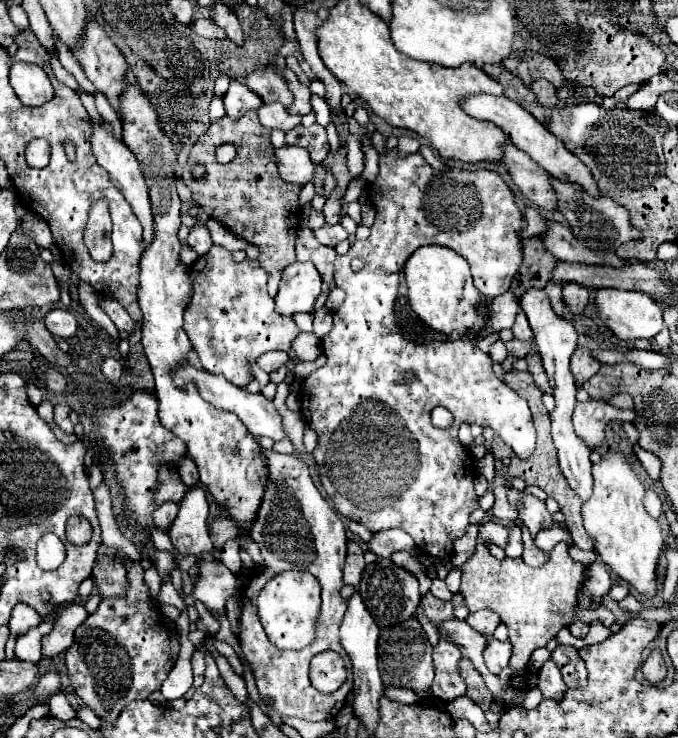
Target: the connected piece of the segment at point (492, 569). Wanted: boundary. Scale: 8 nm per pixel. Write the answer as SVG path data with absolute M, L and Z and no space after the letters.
M556 544L554 550L550 552L550 562L546 562L542 568L530 568L524 564L522 558L496 560L494 556L488 556L486 548L478 548L476 554L460 570L462 570L460 594L466 598L468 610L476 612L488 608L492 612L498 612L498 616L508 626L508 636L514 646L510 658L512 668L510 684L516 686L514 690L518 692L512 704L520 706L524 694L530 690L520 688L526 686L526 678L522 678L524 674L520 672L528 668L530 654L536 648L546 646L546 642L554 638L560 632L560 628L566 628L576 620L574 606L578 602L576 598L584 582L584 566L570 558L566 544Z

